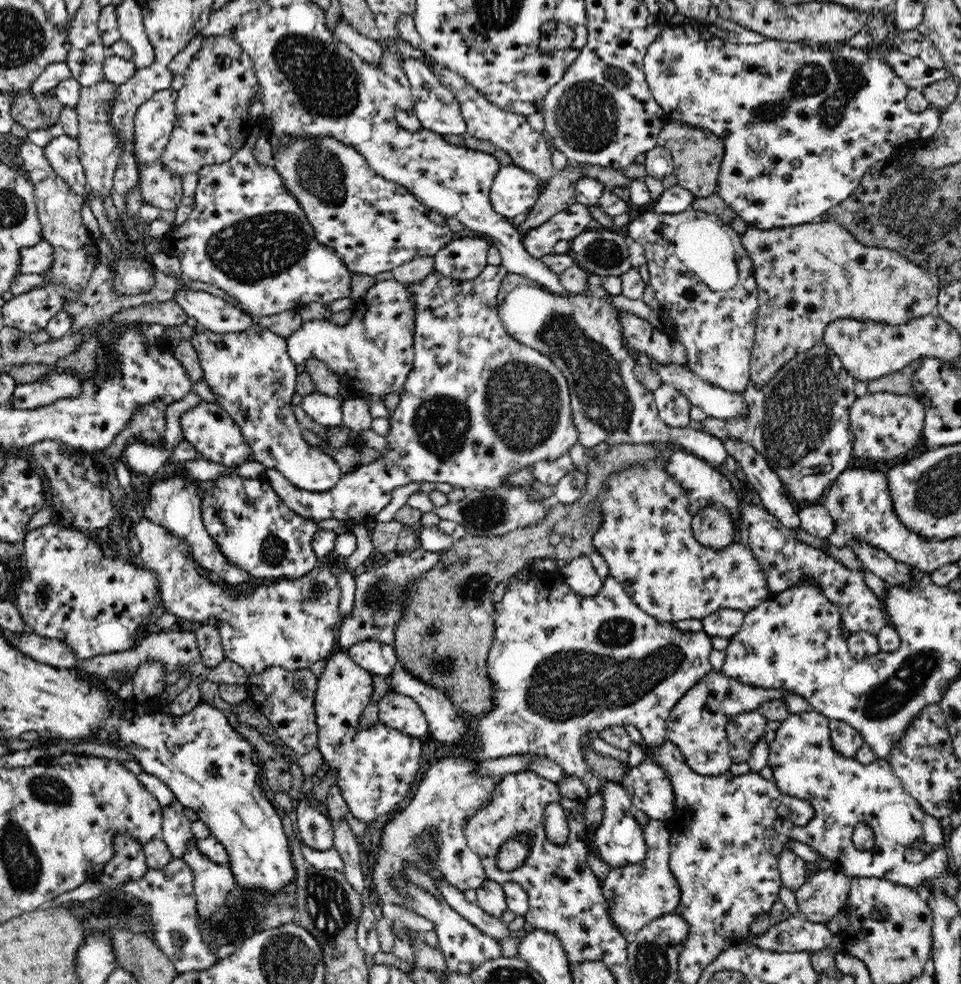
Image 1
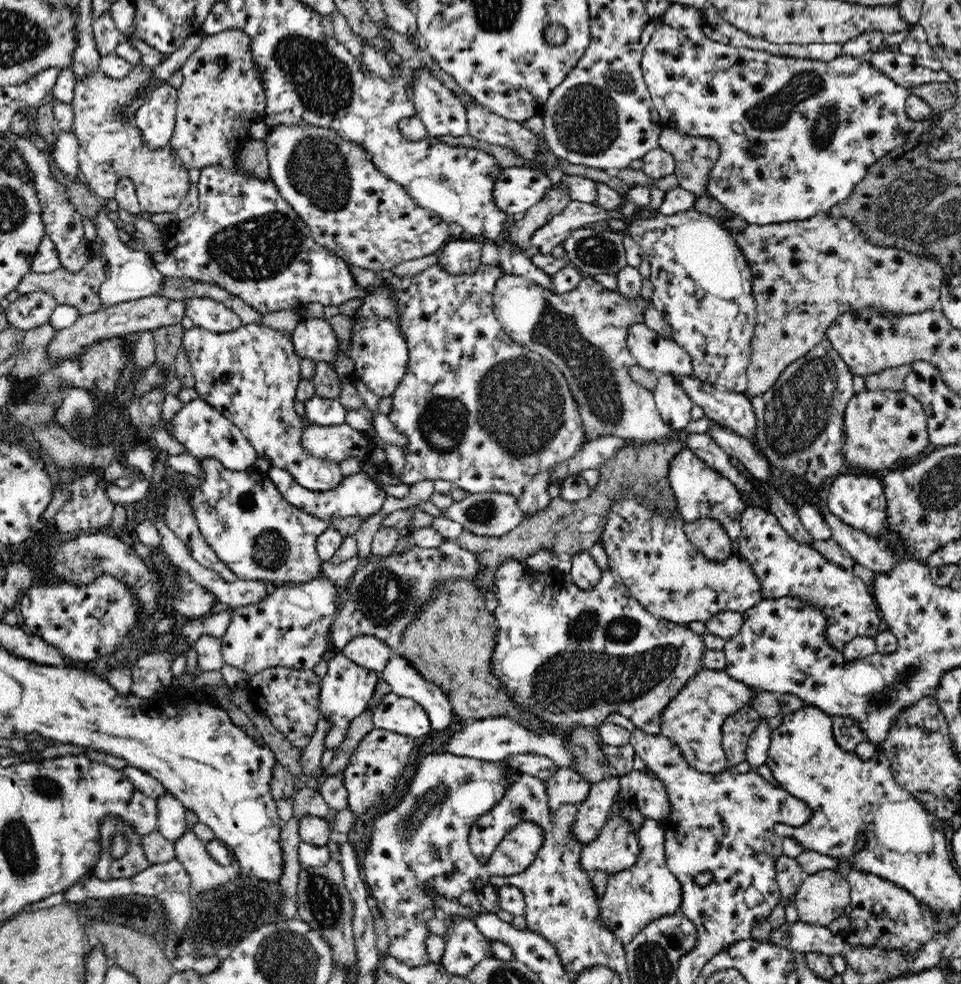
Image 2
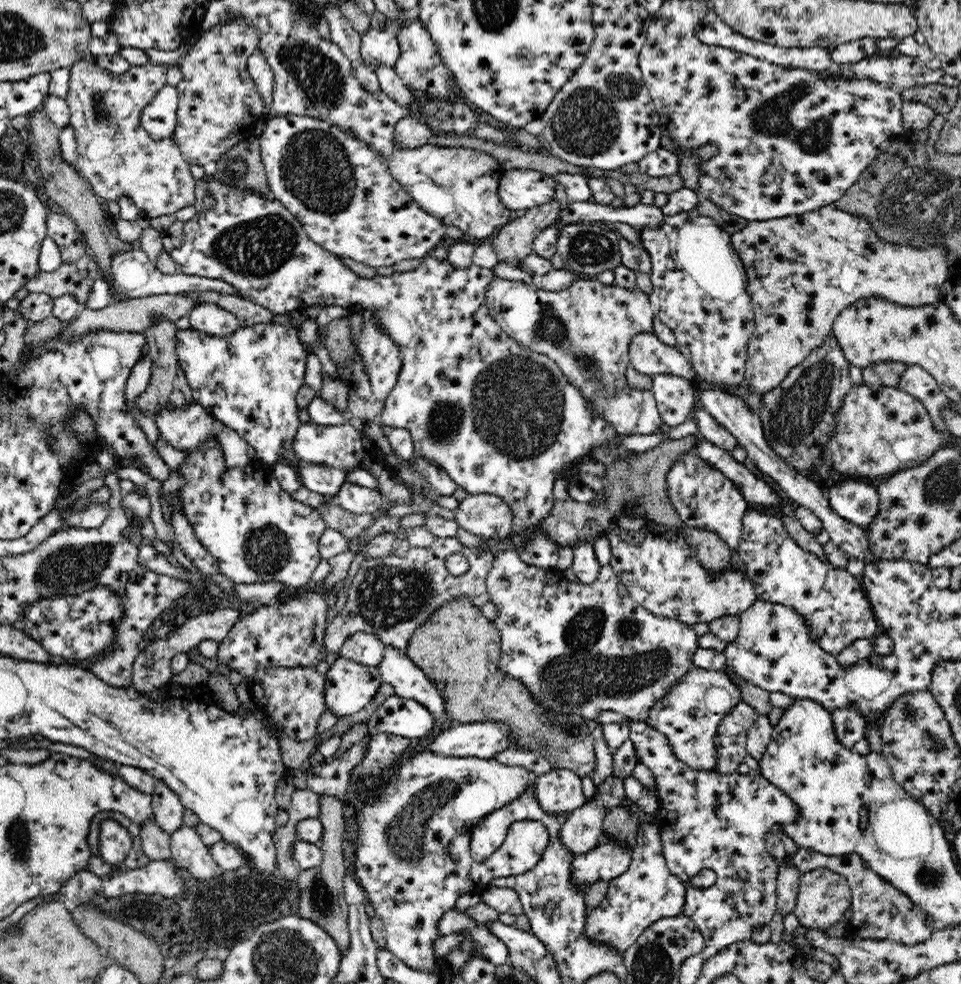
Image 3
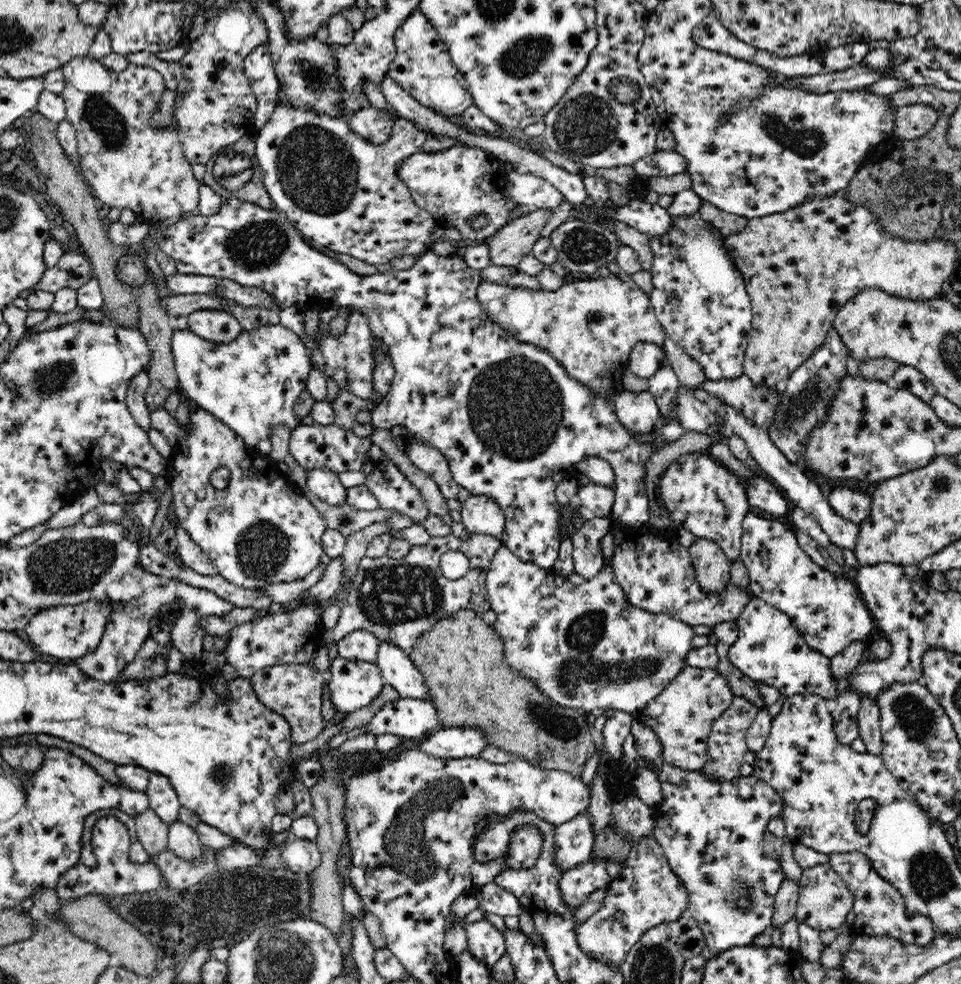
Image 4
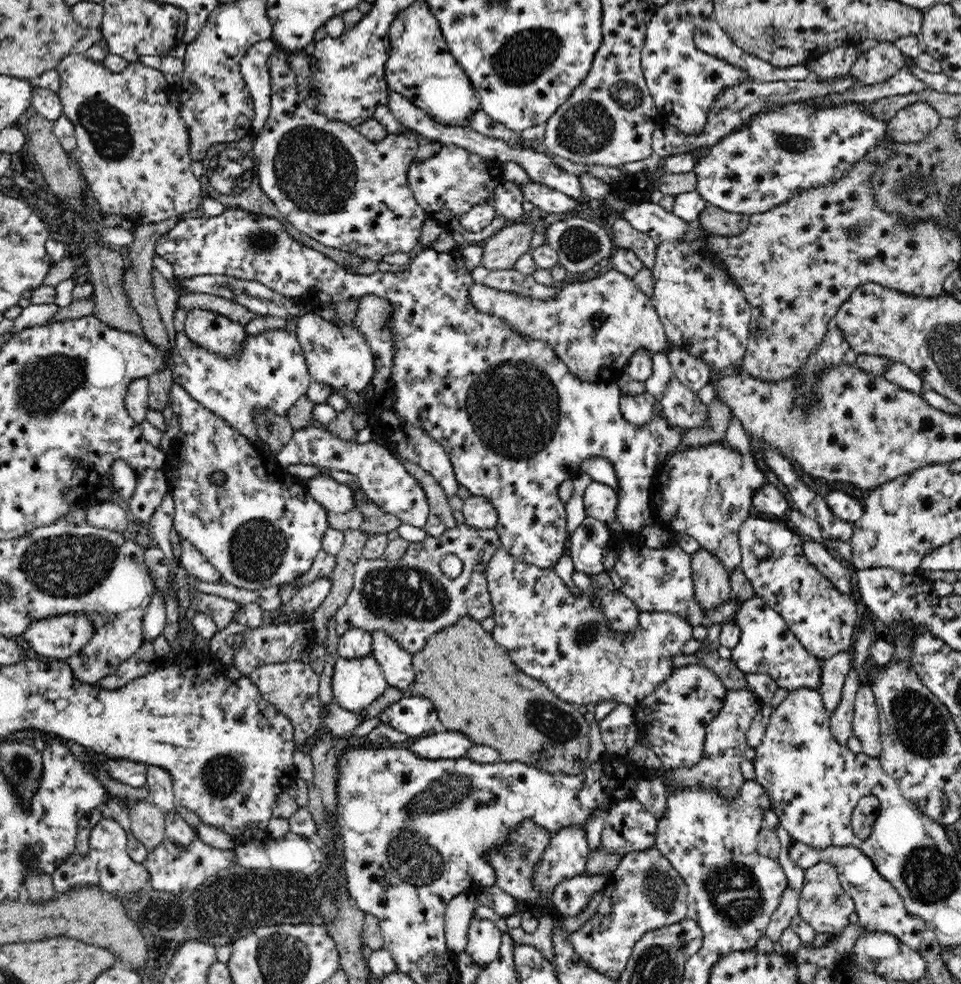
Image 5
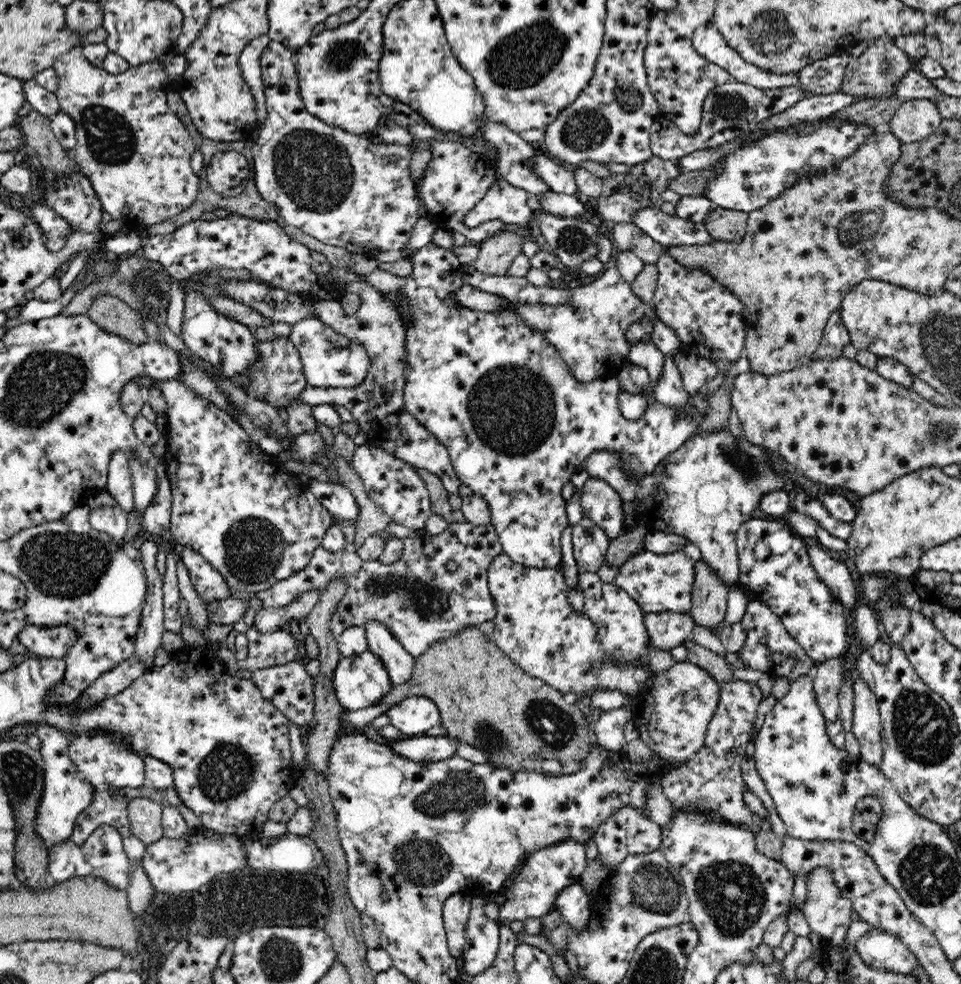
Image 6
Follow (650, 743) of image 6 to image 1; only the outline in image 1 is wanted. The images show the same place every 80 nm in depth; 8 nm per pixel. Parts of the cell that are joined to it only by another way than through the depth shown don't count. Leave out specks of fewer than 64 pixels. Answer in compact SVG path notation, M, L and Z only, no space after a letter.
M712 670L710 674L706 678L703 678L696 686L693 686L680 700L672 707L670 716L668 717L668 720L666 722L667 727L667 740L670 741L676 748L680 749L680 752L682 753L682 757L684 757L684 761L686 761L686 766L690 767L690 769L694 770L694 772L704 775L704 776L718 776L721 774L724 774L725 772L728 772L730 770L730 766L733 764L732 757L730 756L730 747L729 747L729 740L727 739L727 726L728 723L731 721L732 717L735 717L739 714L749 713L749 712L756 712L764 703L780 700L782 702L785 702L785 700L790 695L796 695L793 694L793 692L790 692L789 690L786 690L785 688L760 688L760 687L753 687L748 686L745 684L742 684L740 681L737 681L736 679L728 678L722 675L722 673L718 673L716 670Z

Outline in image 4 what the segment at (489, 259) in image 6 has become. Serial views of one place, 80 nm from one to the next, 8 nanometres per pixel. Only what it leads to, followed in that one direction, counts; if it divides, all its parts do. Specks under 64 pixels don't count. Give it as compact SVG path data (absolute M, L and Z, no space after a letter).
M532 208L527 214L510 220L494 236L487 238L491 264L517 266L531 252L552 213L552 208Z

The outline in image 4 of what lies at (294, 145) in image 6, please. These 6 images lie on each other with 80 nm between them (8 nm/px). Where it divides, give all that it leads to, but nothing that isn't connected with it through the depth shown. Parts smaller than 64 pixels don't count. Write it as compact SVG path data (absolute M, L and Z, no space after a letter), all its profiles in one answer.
M277 106L270 120L257 130L254 137L255 158L258 158L264 185L273 204L295 222L305 238L362 262L386 264L399 256L417 258L431 250L436 241L431 236L439 227L437 220L414 202L410 191L397 176L398 164L406 156L421 150L428 140L427 135L428 132L412 121L399 118L394 121L391 137L384 144L376 145L356 134L342 120L324 114L317 116L302 108Z

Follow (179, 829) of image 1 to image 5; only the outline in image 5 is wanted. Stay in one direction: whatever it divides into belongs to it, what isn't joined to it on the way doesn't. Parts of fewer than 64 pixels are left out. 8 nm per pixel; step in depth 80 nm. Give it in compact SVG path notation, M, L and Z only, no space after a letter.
M147 766L147 784L149 801L167 815L175 810L176 798L173 792L172 777L168 771L158 766Z

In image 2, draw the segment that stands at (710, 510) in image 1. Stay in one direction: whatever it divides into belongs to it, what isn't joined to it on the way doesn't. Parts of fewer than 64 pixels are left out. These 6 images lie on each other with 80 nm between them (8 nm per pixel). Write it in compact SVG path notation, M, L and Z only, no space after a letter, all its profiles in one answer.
M704 518L687 523L688 541L712 561L724 561L733 554L732 539L718 519Z

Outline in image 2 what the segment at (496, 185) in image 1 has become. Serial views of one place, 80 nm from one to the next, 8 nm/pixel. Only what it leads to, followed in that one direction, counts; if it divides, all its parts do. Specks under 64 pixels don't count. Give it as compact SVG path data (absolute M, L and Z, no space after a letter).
M526 167L503 168L494 186L494 203L508 216L517 212L525 213L552 186L547 174L538 170Z

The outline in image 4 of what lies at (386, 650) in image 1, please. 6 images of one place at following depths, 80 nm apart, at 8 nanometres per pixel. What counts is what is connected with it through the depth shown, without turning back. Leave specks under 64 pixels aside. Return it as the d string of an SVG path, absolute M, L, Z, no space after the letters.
M355 630L337 642L338 657L377 664L380 640L365 630Z

